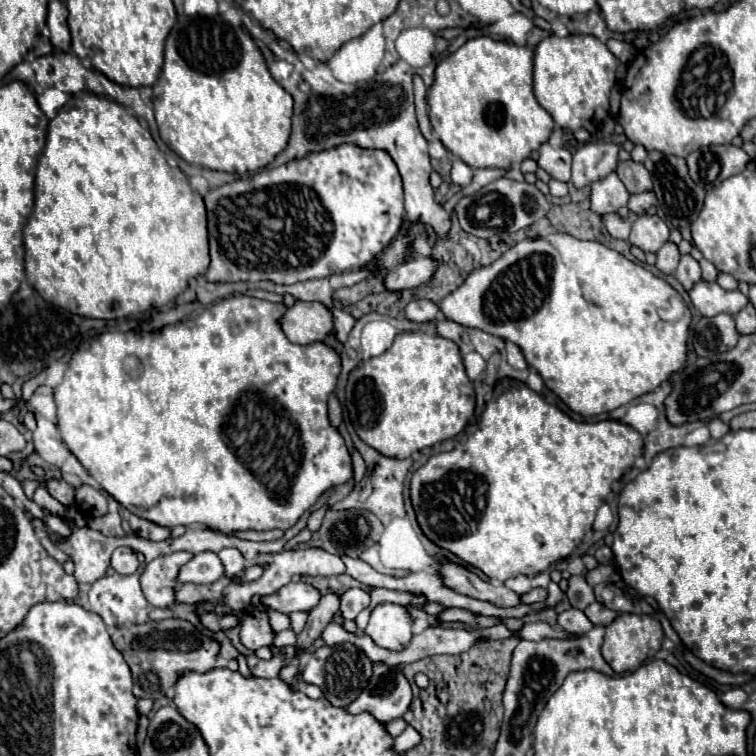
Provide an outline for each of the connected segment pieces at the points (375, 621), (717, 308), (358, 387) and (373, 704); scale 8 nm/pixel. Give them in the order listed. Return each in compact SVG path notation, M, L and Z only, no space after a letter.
M379 603L373 607L365 633L379 645L391 651L401 651L409 645L413 619L405 605Z
M703 279L693 285L693 289L689 291L689 297L695 309L701 311L701 315L705 317L715 317L717 313L735 315L749 301L741 291L727 291L717 283L709 283Z
M399 333L393 341L393 345L379 357L371 357L369 361L363 361L359 367L355 367L349 375L349 383L347 383L347 409L349 409L349 417L351 417L351 423L357 431L357 435L367 443L371 445L373 449L377 449L379 453L387 455L387 457L399 457L399 459L405 459L405 457L411 457L411 453L417 449L423 449L423 447L431 447L439 441L445 441L445 439L451 439L455 437L457 433L463 431L463 427L467 425L467 421L471 419L473 415L473 409L475 409L475 393L473 393L473 383L469 381L467 373L465 373L465 367L463 367L463 357L461 357L461 351L459 347L453 343L453 341L447 341L439 335L431 337L427 333Z
M373 663L373 675L367 689L347 707L349 713L371 713L381 723L401 717L411 705L413 693L401 667Z

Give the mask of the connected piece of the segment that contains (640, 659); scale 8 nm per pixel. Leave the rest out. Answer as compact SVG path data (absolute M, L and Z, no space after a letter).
M621 613L611 625L607 625L603 657L613 667L615 673L635 671L639 665L643 665L645 661L655 657L655 653L661 649L661 641L663 641L663 627L653 615Z

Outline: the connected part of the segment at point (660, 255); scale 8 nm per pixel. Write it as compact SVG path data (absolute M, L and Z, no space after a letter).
M667 241L667 243L657 251L657 263L655 263L655 267L657 267L659 271L663 271L663 273L673 275L675 269L677 269L677 265L679 265L679 259L681 259L681 253L679 253L677 245L671 243L671 241Z

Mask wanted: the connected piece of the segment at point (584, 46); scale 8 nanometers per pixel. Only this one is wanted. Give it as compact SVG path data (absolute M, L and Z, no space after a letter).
M549 35L535 49L535 97L561 129L577 131L585 127L595 133L609 115L609 93L615 85L615 69L615 55L597 37Z

